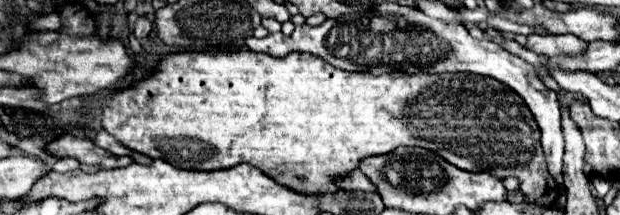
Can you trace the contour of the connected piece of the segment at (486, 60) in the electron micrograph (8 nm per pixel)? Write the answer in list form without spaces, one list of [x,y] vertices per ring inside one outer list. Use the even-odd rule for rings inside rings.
[[[426,21],[426,25],[422,27],[422,33],[430,31],[434,33],[438,39],[444,39],[448,43],[448,51],[442,59],[436,59],[432,63],[432,69],[438,69],[440,73],[478,73],[478,75],[488,75],[494,77],[498,81],[502,81],[504,85],[508,85],[510,89],[514,89],[528,105],[528,109],[536,115],[536,123],[542,131],[542,149],[548,161],[548,171],[550,175],[558,181],[558,185],[562,185],[562,155],[564,155],[564,137],[562,137],[562,125],[560,125],[560,103],[554,91],[546,89],[538,77],[532,65],[528,65],[524,59],[512,55],[510,51],[506,51],[504,47],[488,41],[488,39],[474,39],[470,37],[468,29],[460,23],[444,23],[444,21]]]

